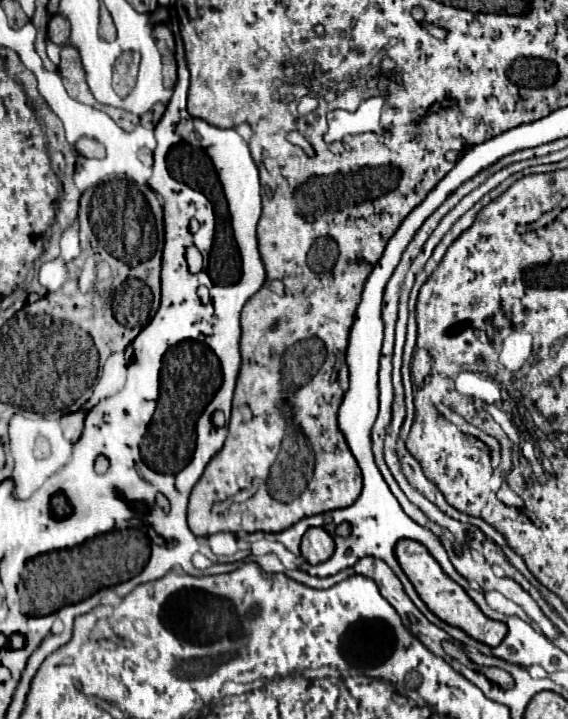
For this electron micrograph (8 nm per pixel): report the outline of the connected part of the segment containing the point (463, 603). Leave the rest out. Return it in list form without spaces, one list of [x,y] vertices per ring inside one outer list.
[[[402,539],[396,545],[396,559],[398,559],[402,571],[406,573],[406,577],[412,581],[420,599],[428,605],[428,609],[436,617],[440,617],[442,621],[446,621],[452,627],[462,629],[466,635],[470,635],[472,639],[476,639],[476,641],[480,641],[488,647],[498,647],[500,645],[500,641],[508,633],[508,627],[504,627],[504,623],[500,623],[500,621],[488,619],[478,609],[478,605],[468,597],[468,593],[442,571],[442,567],[436,563],[436,559],[428,553],[428,549],[422,543],[412,541],[412,539]]]

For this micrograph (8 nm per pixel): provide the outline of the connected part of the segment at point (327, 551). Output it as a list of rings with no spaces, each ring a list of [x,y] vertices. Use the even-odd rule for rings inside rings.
[[[312,527],[304,533],[302,537],[302,557],[310,563],[322,563],[330,559],[334,553],[334,539],[322,529],[322,527]]]

